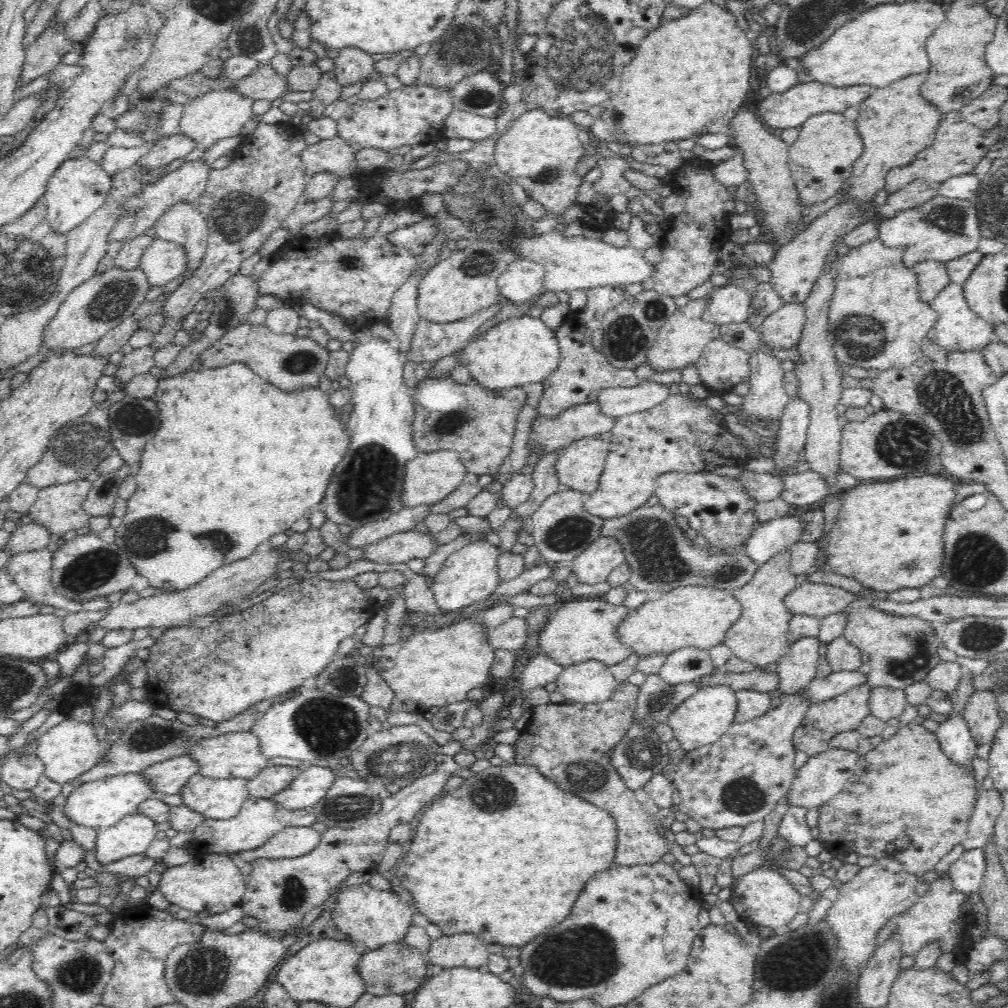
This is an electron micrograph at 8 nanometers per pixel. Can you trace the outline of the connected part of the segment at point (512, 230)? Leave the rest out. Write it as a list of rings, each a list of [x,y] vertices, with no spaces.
[[[477,164],[468,166],[468,170],[460,176],[460,182],[448,192],[448,200],[444,202],[444,211],[449,210],[451,216],[460,224],[472,226],[478,233],[476,241],[491,242],[496,249],[503,251],[510,246],[516,258],[528,259],[544,266],[546,270],[542,292],[572,292],[572,290],[591,289],[602,286],[622,286],[622,284],[641,284],[655,274],[656,266],[644,260],[644,250],[631,245],[618,248],[602,240],[591,240],[586,235],[566,238],[553,230],[548,234],[536,235],[532,218],[517,204],[506,207],[500,180],[490,171],[483,174],[477,172]]]

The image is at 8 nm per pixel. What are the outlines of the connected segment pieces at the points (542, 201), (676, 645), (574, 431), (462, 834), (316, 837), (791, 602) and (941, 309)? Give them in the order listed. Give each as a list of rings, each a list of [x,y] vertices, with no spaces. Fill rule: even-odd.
[[[528,107],[495,144],[498,168],[523,186],[526,194],[540,206],[554,212],[558,222],[570,206],[578,204],[578,187],[583,182],[583,178],[576,175],[576,164],[586,152],[578,139],[579,129],[568,117],[553,117],[542,109]]]
[[[679,586],[664,593],[657,600],[648,600],[640,608],[633,609],[616,631],[618,631],[618,638],[622,643],[634,649],[634,652],[640,656],[652,653],[666,653],[669,655],[671,652],[687,646],[709,650],[712,646],[724,642],[728,629],[740,618],[741,614],[742,605],[734,597],[733,591],[717,589],[714,586]]]
[[[596,402],[571,406],[564,410],[560,416],[556,416],[556,418],[537,416],[531,426],[527,447],[530,451],[540,453],[540,458],[542,458],[546,453],[564,449],[574,441],[586,437],[594,437],[596,434],[602,434],[602,432],[610,432],[614,424],[616,424],[616,419],[602,413],[600,405]]]
[[[514,763],[505,766],[494,766],[476,773],[467,778],[461,786],[452,790],[446,790],[444,794],[436,798],[424,812],[419,820],[417,832],[409,840],[405,851],[398,864],[397,875],[402,886],[410,891],[413,908],[419,913],[425,914],[435,925],[440,927],[444,935],[452,936],[460,933],[474,933],[486,944],[496,943],[502,946],[523,947],[532,938],[542,934],[548,928],[558,926],[564,922],[564,918],[570,916],[572,906],[586,886],[586,882],[602,872],[608,870],[615,863],[617,846],[617,828],[615,819],[610,812],[592,806],[592,802],[584,802],[584,799],[572,792],[566,792],[558,788],[556,783],[546,778],[536,766],[520,765]]]
[[[287,826],[262,846],[240,851],[238,856],[249,863],[259,858],[296,858],[312,852],[320,840],[321,833],[313,826]]]
[[[800,580],[800,584],[784,597],[784,605],[792,614],[824,618],[829,614],[846,611],[854,598],[854,593],[838,585]]]
[[[951,282],[929,302],[929,305],[936,311],[937,321],[928,332],[927,338],[947,351],[980,350],[995,339],[995,326],[980,318],[968,306],[963,285]]]

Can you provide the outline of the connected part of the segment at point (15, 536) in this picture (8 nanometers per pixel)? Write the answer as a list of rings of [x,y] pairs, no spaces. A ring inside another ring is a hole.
[[[34,522],[22,525],[11,532],[8,544],[4,546],[4,550],[15,555],[19,552],[47,548],[51,543],[50,534],[51,532],[48,528]]]

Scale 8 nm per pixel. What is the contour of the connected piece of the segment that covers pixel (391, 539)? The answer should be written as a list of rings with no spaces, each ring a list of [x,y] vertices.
[[[412,529],[383,538],[364,547],[363,558],[384,564],[402,564],[412,558],[426,558],[438,550],[433,533]]]

